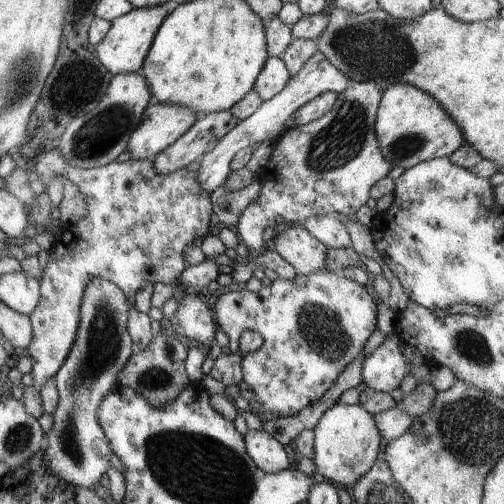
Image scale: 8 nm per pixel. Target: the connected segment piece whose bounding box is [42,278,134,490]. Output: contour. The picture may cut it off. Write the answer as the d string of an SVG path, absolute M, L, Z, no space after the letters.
M94 278L88 282L80 306L76 340L54 376L59 401L54 414L51 414L54 424L43 438L42 462L52 476L78 488L95 490L94 486L99 484L111 466L113 452L100 428L98 408L104 396L108 396L108 392L112 392L118 383L120 370L134 352L127 326L128 312L132 305L114 282L104 278Z

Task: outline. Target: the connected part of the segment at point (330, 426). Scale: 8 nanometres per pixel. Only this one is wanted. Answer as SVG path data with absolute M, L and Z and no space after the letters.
M340 400L337 401L324 411L313 431L315 472L322 474L323 478L338 488L349 489L354 486L380 458L385 443L375 422L375 416L360 403L348 405Z

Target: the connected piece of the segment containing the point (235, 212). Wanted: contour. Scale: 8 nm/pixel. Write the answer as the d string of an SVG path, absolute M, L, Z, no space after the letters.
M257 176L254 182L238 192L226 190L224 186L219 186L210 196L212 212L224 222L226 227L237 226L238 218L244 212L244 208L258 200L260 188L262 188L260 176Z

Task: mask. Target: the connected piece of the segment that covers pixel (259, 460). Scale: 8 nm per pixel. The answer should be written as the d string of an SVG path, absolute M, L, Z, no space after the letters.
M250 430L244 436L245 449L256 466L267 473L286 470L295 456L269 432Z

